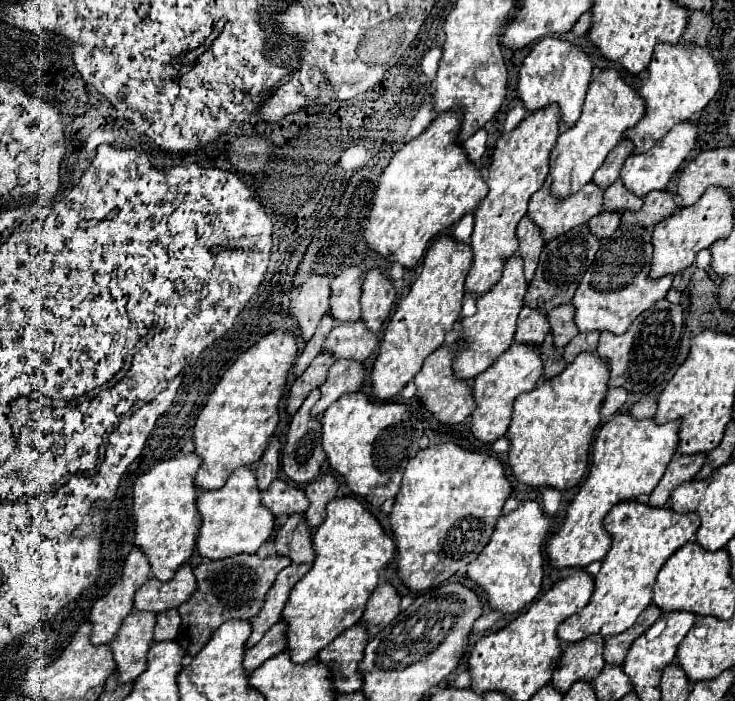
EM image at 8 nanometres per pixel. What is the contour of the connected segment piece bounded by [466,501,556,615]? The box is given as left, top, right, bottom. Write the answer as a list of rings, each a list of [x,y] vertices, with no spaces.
[[[522,501],[516,511],[498,519],[490,543],[466,569],[466,577],[482,589],[484,601],[490,609],[512,615],[538,597],[544,575],[544,543],[550,537],[554,523],[552,517],[542,513],[538,501]]]

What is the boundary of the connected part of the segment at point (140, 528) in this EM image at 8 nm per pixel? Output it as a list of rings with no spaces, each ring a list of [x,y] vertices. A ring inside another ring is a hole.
[[[194,453],[182,455],[158,463],[146,475],[138,477],[132,491],[132,513],[134,513],[134,547],[144,551],[150,563],[152,577],[158,581],[170,581],[176,569],[190,559],[194,553],[194,539],[198,531],[196,511],[196,487],[194,477],[200,467],[200,457]]]

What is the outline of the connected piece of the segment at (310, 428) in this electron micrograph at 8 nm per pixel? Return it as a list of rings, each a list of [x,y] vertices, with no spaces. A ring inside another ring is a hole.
[[[314,389],[306,401],[302,403],[302,407],[298,409],[298,413],[292,417],[290,425],[288,425],[288,433],[286,433],[286,445],[282,449],[282,471],[286,473],[286,477],[294,483],[310,483],[318,477],[322,463],[326,461],[326,455],[322,451],[322,425],[318,419],[310,417],[310,409],[312,405],[320,399],[320,391]]]

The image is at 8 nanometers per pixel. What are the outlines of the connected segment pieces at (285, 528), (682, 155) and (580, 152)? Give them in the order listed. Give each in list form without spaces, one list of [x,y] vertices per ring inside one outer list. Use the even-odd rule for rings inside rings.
[[[290,515],[286,523],[278,529],[274,543],[276,543],[276,555],[286,555],[288,559],[292,559],[292,563],[314,561],[312,535],[302,515]]]
[[[678,123],[678,125],[674,125],[658,141],[658,145],[654,145],[650,151],[646,151],[642,155],[630,155],[626,159],[626,163],[622,167],[622,173],[620,173],[622,185],[628,191],[632,191],[636,197],[646,197],[650,191],[664,189],[668,185],[668,181],[672,179],[672,175],[682,165],[682,161],[686,159],[686,155],[692,151],[694,145],[696,145],[696,125],[692,125],[692,123]]]
[[[616,69],[600,71],[594,81],[588,87],[582,115],[578,123],[564,131],[550,155],[550,193],[556,199],[566,199],[574,195],[578,189],[582,189],[586,183],[592,181],[592,175],[598,167],[602,167],[606,155],[618,145],[624,131],[632,125],[636,125],[646,111],[646,105],[642,97],[638,97],[638,91],[634,91]]]

